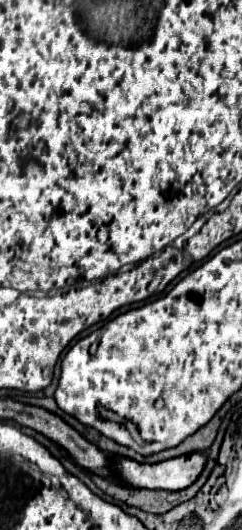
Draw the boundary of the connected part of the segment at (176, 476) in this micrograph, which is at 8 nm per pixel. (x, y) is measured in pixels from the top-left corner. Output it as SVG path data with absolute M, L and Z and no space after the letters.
M205 452L185 454L173 460L165 460L159 464L139 464L129 458L113 458L117 462L117 472L121 472L121 480L135 488L149 488L149 490L185 490L189 484L197 480L207 464Z

